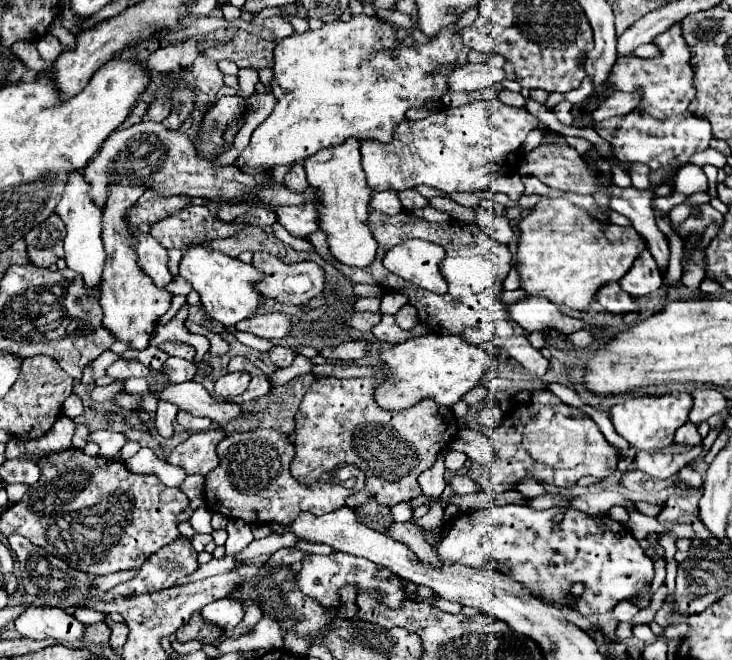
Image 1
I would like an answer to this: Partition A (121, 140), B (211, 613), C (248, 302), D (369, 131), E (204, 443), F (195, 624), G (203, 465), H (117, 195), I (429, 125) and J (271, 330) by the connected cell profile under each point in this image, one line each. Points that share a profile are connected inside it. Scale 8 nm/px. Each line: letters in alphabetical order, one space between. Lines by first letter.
A
B
C
D
E G
F
H
I
J

